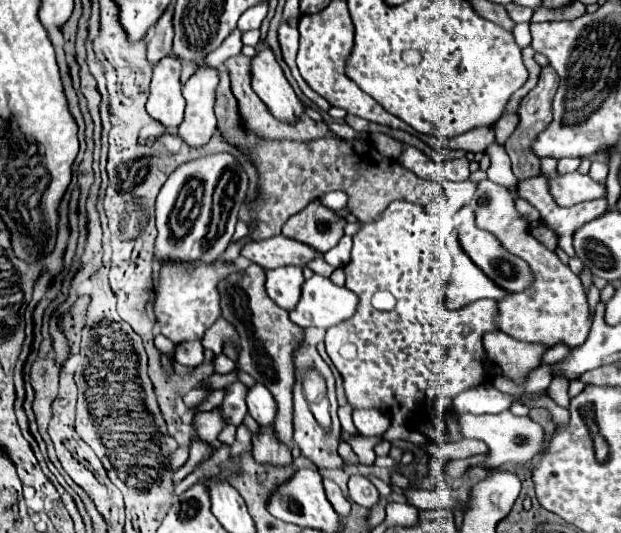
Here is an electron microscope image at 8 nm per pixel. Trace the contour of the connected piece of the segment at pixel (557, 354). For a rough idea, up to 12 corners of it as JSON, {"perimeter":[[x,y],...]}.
{"perimeter":[[563,343],[548,349],[540,365],[554,364],[568,355],[571,349]]}

